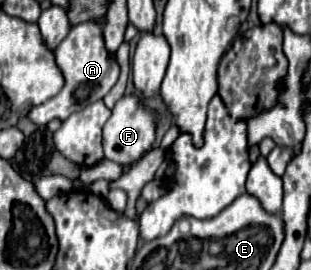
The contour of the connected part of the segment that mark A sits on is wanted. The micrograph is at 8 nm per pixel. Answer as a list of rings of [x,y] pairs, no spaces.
[[[87,21],[87,23],[79,23],[75,27],[71,27],[69,35],[59,43],[59,47],[55,49],[55,57],[57,57],[57,65],[63,71],[65,77],[65,85],[59,91],[59,95],[55,95],[53,99],[49,99],[47,103],[33,107],[29,111],[29,119],[37,125],[47,125],[53,119],[67,119],[69,115],[83,111],[89,103],[95,103],[97,99],[103,99],[111,87],[115,85],[115,81],[119,79],[119,63],[117,63],[117,55],[107,51],[105,47],[105,39],[103,39],[103,27]]]

